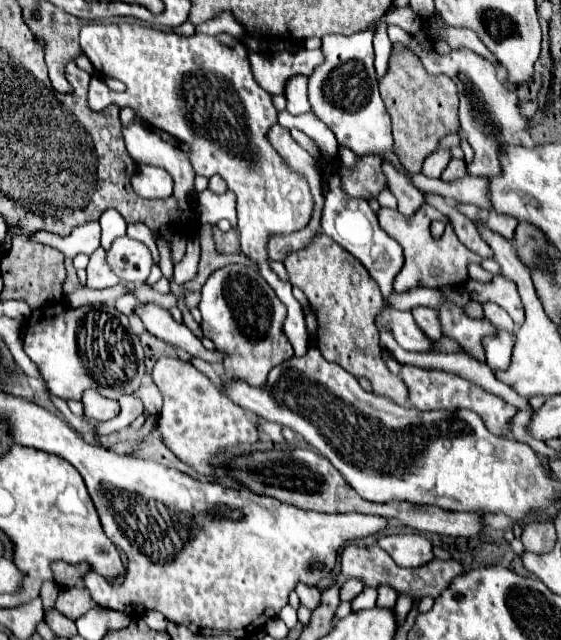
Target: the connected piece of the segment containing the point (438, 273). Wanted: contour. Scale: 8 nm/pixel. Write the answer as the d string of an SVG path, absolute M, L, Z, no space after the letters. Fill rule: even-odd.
M423 204L411 216L405 216L405 214L401 214L399 210L393 210L393 208L379 208L379 220L381 220L383 230L387 230L387 234L393 236L405 252L405 266L393 282L395 292L399 292L399 294L407 292L411 288L417 288L417 286L431 286L431 288L461 286L469 280L467 266L471 262L481 262L481 258L477 258L469 248L461 246L459 238L453 234L453 226L451 226L449 218L445 214L441 214L439 210L435 210L433 206L429 206L429 204ZM433 220L443 220L447 224L445 234L439 240L433 240L431 232L429 232L429 224Z

